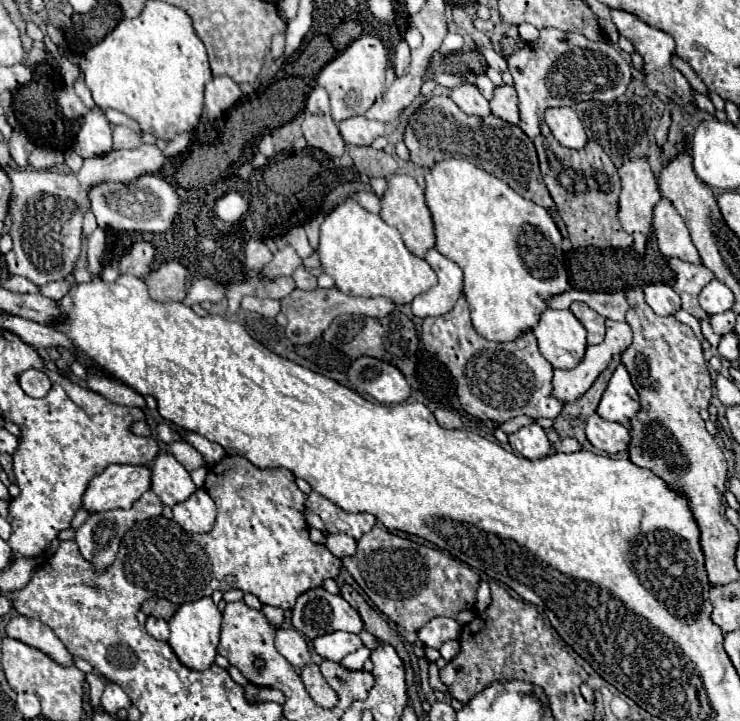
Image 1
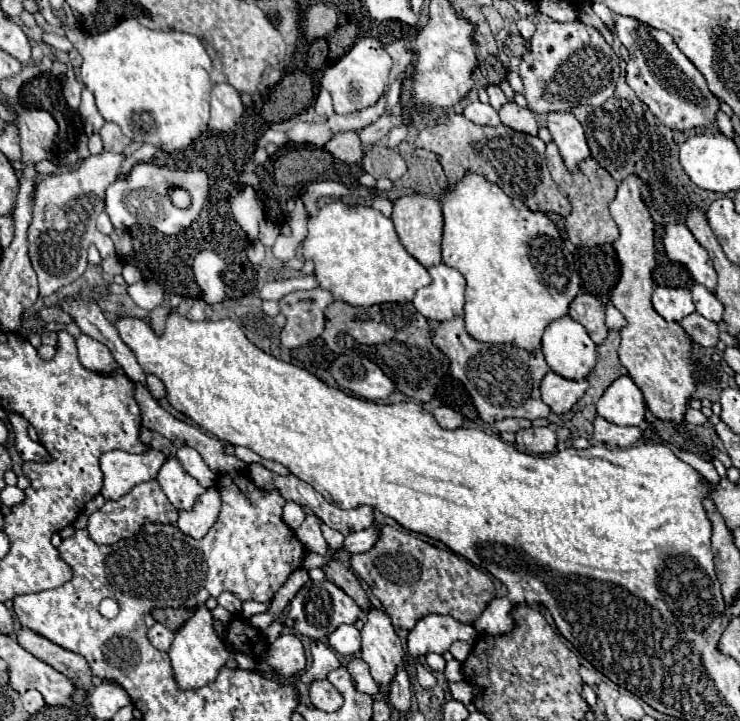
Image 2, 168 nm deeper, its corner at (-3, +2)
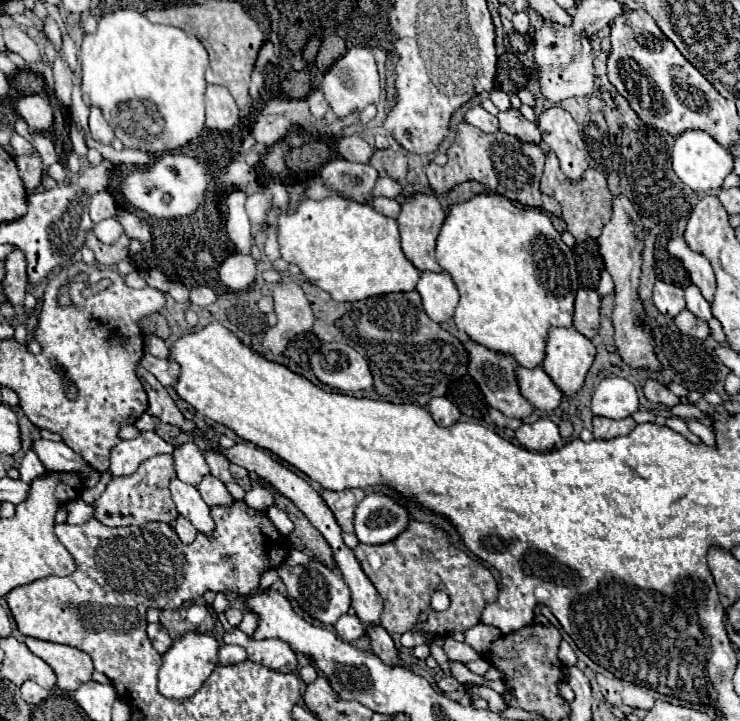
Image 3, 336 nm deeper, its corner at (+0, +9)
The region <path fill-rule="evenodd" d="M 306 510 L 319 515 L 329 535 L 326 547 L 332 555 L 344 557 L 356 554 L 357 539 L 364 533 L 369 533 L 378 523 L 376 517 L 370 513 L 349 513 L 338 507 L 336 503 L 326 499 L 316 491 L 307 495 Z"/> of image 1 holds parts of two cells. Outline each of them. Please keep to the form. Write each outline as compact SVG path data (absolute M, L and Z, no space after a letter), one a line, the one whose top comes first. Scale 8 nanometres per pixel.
M316 491L307 495L306 510L319 515L329 534L344 533L354 540L369 533L378 523L370 513L349 513Z
M344 533L329 534L325 545L332 555L341 560L344 557L356 554L357 540Z

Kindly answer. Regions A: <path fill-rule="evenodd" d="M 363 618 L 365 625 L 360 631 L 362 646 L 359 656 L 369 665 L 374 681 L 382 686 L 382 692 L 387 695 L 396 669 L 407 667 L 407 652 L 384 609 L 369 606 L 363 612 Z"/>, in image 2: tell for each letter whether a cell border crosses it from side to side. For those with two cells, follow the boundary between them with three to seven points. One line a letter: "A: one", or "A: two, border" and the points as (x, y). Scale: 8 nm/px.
A: one

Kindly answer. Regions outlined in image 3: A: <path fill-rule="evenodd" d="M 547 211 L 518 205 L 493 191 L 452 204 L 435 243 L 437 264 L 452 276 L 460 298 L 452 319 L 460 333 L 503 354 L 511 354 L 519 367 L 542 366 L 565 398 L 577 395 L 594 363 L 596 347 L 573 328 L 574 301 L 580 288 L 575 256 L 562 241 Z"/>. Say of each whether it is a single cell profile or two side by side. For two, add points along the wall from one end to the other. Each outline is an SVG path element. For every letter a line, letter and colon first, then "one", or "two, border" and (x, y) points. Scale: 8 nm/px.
A: two, border (572, 326), (554, 326), (547, 333), (541, 365)

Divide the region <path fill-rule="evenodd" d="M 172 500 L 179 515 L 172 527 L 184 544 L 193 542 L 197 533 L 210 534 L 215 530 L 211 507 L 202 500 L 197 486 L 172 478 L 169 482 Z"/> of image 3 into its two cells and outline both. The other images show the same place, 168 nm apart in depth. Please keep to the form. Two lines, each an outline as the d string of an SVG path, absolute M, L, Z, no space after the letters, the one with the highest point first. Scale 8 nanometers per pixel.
M175 477L169 482L169 489L179 516L189 520L197 533L210 534L215 530L211 507L202 500L197 486L181 482Z
M178 515L175 523L172 524L172 527L177 534L177 537L180 538L181 542L184 542L184 544L189 544L196 538L196 528L194 528L194 525L184 517Z

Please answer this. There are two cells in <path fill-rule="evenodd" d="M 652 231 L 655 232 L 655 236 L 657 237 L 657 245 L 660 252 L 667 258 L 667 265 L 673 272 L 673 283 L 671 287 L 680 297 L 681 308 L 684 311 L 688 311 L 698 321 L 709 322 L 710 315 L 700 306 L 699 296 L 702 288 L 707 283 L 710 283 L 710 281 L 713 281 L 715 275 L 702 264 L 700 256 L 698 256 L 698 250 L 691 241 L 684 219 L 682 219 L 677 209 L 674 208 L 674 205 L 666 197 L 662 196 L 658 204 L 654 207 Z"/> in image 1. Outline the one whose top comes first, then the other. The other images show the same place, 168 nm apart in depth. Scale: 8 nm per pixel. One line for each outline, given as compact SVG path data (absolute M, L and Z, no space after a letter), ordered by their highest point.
M662 196L654 207L652 231L665 258L676 257L689 263L701 262L684 219L666 197Z
M676 257L667 258L667 265L673 272L674 292L679 295L681 308L688 311L698 321L710 321L710 315L700 306L699 296L702 288L713 281L715 275L700 263L689 263Z

